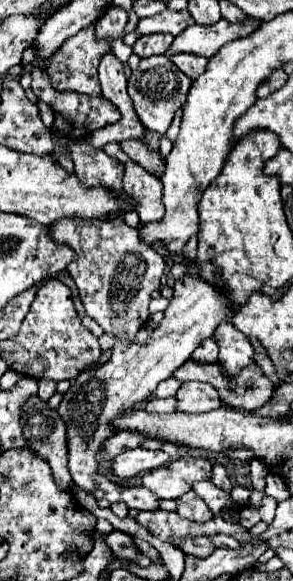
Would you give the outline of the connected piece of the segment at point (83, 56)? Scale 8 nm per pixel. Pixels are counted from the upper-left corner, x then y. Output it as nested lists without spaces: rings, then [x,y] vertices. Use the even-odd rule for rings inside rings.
[[[88,26],[88,28],[82,28],[80,34],[68,38],[62,48],[52,56],[52,64],[48,64],[48,72],[52,76],[52,82],[56,84],[56,88],[60,88],[62,92],[64,90],[76,90],[76,92],[82,92],[82,94],[100,94],[100,88],[98,88],[98,74],[96,74],[96,68],[98,68],[98,60],[102,56],[102,52],[106,52],[108,44],[104,40],[96,40],[94,36],[94,26]]]

